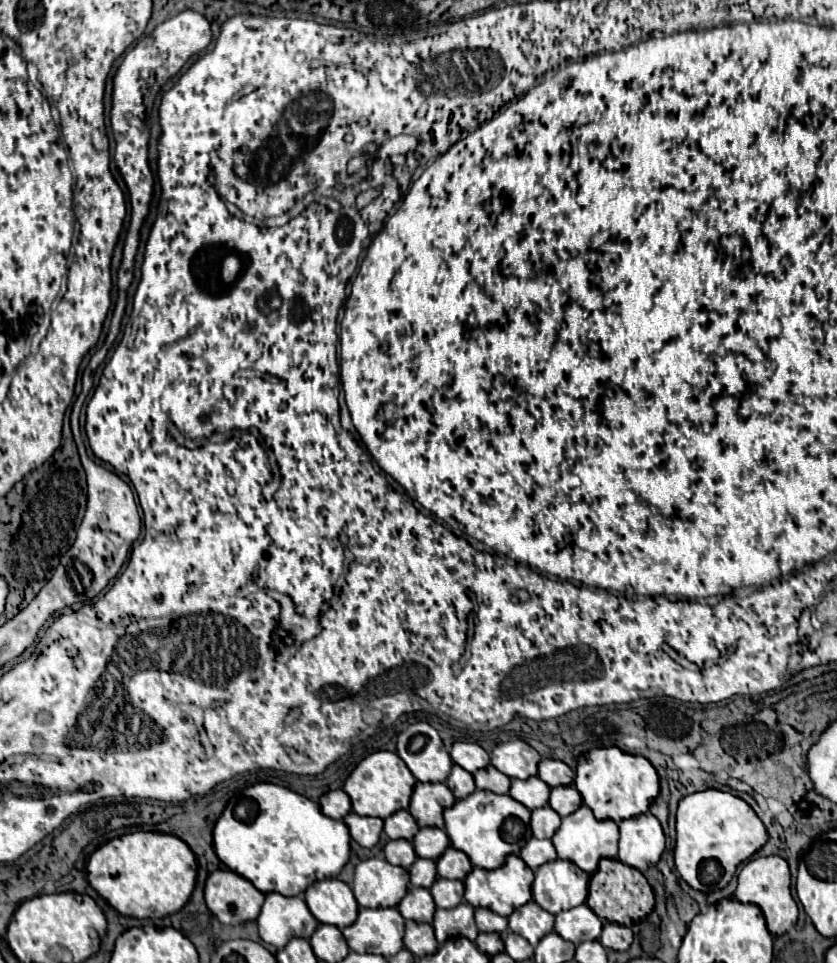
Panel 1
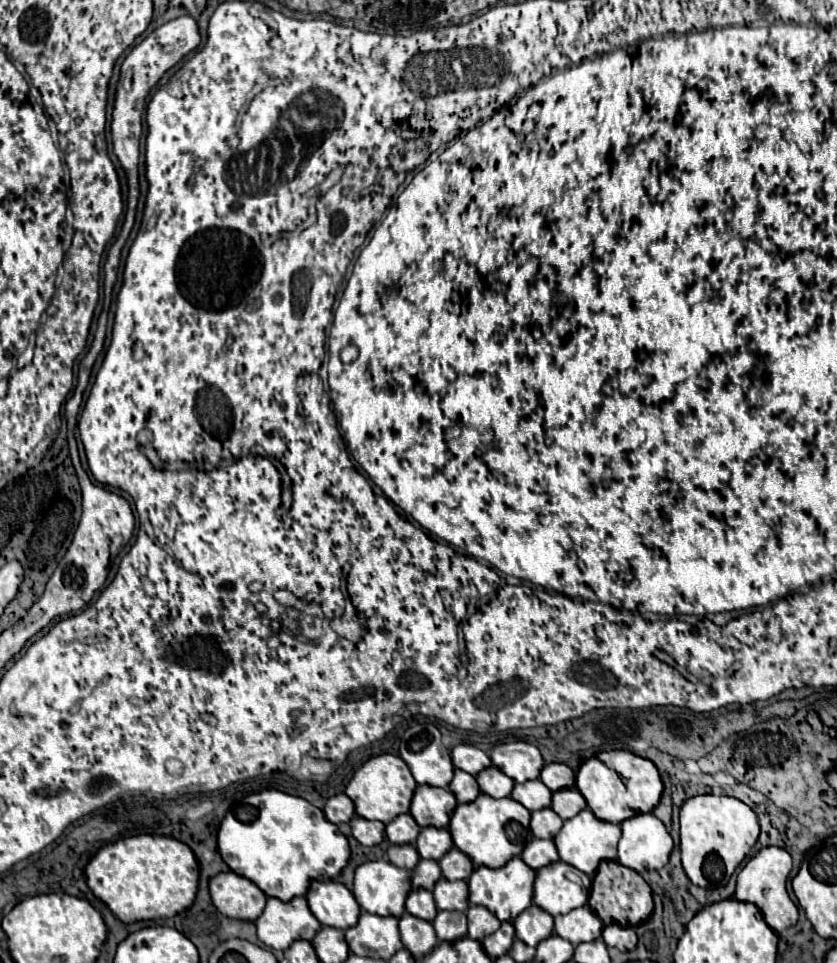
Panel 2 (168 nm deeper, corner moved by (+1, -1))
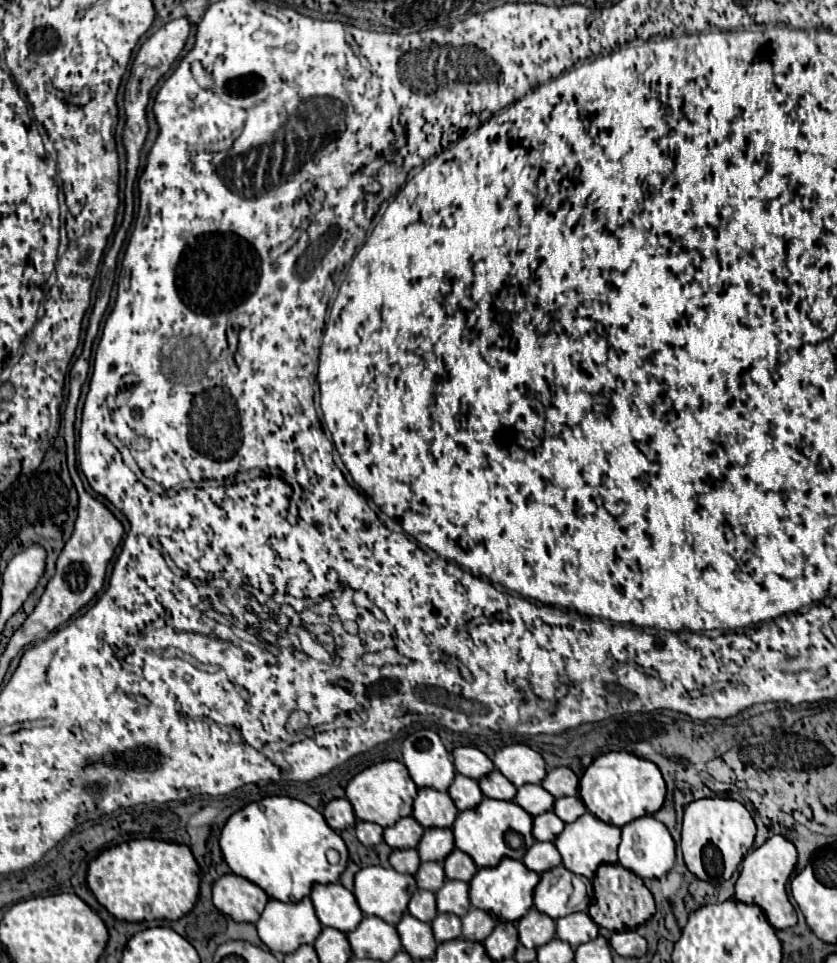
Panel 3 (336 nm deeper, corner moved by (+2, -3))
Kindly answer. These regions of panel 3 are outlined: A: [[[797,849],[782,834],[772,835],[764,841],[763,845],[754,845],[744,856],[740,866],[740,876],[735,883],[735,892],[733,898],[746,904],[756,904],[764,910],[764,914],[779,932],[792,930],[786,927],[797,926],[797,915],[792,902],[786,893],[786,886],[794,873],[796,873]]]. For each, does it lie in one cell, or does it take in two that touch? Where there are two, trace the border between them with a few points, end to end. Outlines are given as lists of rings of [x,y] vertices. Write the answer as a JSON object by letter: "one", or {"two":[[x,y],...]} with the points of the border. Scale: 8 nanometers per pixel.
{"A":"one"}

